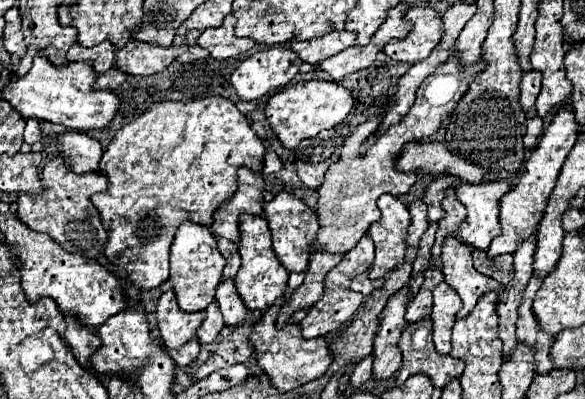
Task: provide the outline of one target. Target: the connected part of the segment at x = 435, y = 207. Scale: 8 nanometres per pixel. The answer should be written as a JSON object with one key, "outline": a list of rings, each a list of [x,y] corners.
{"outline":[[[446,174],[446,176],[440,176],[440,178],[434,178],[434,180],[428,184],[422,202],[428,206],[428,220],[430,220],[430,222],[438,222],[438,220],[442,218],[442,214],[444,214],[444,210],[442,210],[444,190],[446,190],[448,186],[452,186],[452,184],[458,186],[460,180],[458,180],[456,176],[448,176],[448,174]]]}

